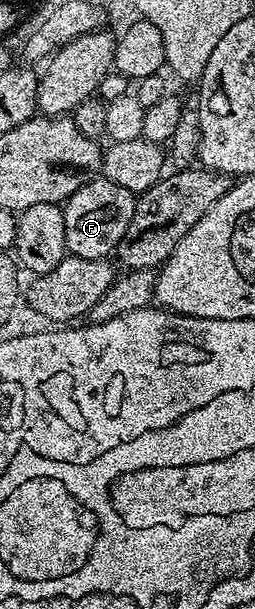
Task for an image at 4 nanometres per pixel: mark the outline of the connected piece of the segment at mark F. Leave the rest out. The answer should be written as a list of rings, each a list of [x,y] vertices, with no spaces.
[[[94,177],[83,181],[79,190],[61,207],[64,240],[67,251],[75,258],[109,259],[121,244],[124,232],[128,232],[136,196],[128,188],[120,188],[120,184],[112,184],[112,180]]]

